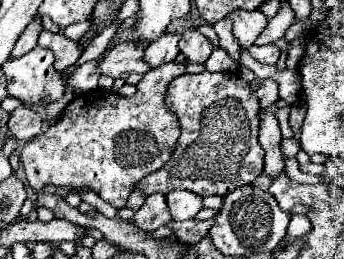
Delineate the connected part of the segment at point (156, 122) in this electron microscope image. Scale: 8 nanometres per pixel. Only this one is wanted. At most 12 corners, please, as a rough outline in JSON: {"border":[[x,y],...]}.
{"border":[[165,63],[77,95],[25,143],[29,185],[123,209],[179,139]]}

